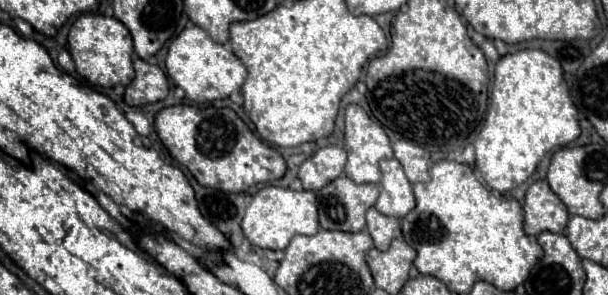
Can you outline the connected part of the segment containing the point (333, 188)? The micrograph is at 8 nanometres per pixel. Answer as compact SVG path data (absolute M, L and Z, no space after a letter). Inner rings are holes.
M341 175L317 191L319 223L323 229L361 231L365 229L365 213L375 205L377 197L377 185L357 185L349 177Z

